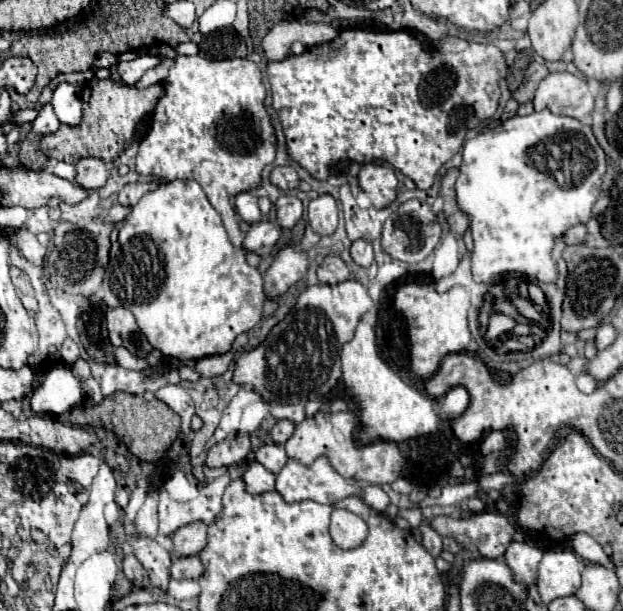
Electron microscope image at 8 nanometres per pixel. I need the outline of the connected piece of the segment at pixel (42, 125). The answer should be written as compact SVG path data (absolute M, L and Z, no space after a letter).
M45 105L45 107L39 111L39 117L33 121L33 131L35 131L37 135L51 135L51 133L55 133L55 131L59 129L59 125L61 125L61 123L59 123L53 107L51 107L51 105Z

